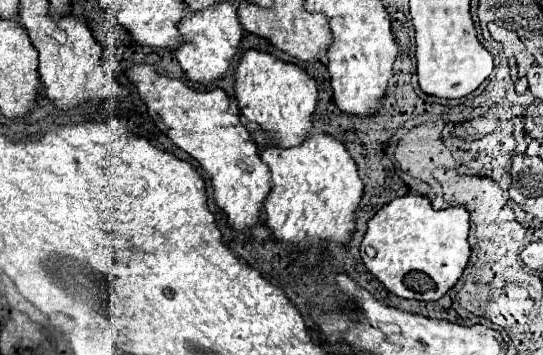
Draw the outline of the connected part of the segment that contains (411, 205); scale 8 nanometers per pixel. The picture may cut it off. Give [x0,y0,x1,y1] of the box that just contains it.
[362,196,470,302]

